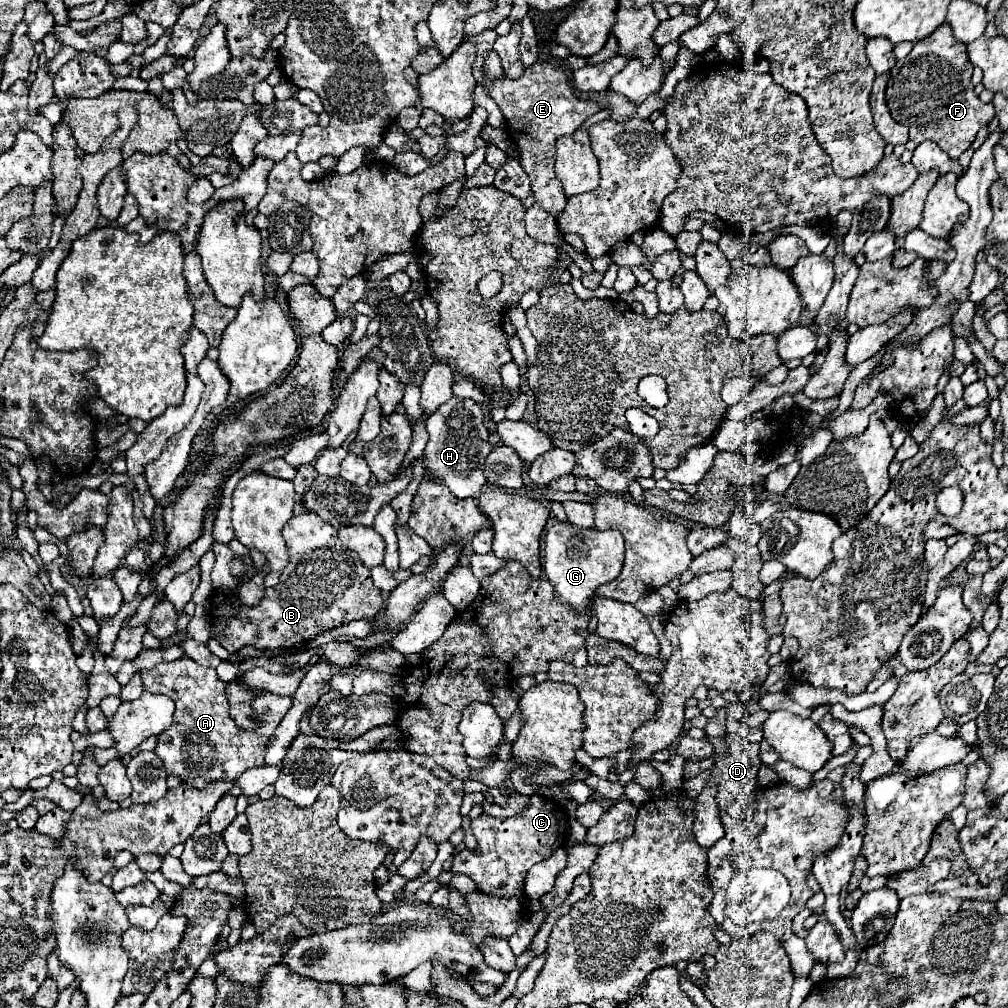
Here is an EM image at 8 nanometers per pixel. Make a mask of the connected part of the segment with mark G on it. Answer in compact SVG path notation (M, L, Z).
M564 521L552 525L546 531L544 547L546 547L544 571L548 581L556 589L556 597L564 603L570 603L578 613L586 609L588 599L594 595L596 587L614 581L622 571L624 539L620 531L582 529Z

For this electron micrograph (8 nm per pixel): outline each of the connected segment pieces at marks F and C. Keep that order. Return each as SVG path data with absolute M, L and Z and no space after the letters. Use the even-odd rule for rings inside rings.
M944 23L926 39L914 43L914 49L890 71L890 83L886 89L888 109L898 123L908 125L912 141L922 143L930 139L952 159L958 159L972 145L978 129L996 115L992 103L982 103L974 93L970 81L972 73L974 65L968 59L966 45L954 39L952 29ZM940 91L944 91L944 95L938 95ZM930 97L940 99L932 99L928 101L930 105L924 107L924 99Z
M540 795L530 797L528 805L518 815L512 815L508 819L496 819L482 813L472 821L478 853L464 849L458 855L454 855L450 873L468 875L476 883L478 891L486 895L512 897L524 893L524 881L528 869L538 861L548 859L554 853L554 849L564 845L566 829L568 821L562 805L548 801L546 797Z

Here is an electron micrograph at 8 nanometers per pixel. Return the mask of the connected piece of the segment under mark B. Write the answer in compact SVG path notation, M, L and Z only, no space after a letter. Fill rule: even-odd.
M316 513L294 515L282 529L282 537L290 551L290 563L282 571L276 589L268 589L258 605L244 607L236 589L230 593L228 589L214 589L210 595L210 633L228 653L236 653L242 647L300 647L332 627L376 617L384 607L382 593L374 587L370 569L356 559L354 551L348 551L340 543L336 529Z

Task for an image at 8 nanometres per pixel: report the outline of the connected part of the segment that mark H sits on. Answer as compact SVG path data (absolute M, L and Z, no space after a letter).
M452 395L444 405L440 405L426 421L426 429L430 433L428 445L424 449L426 471L430 477L440 477L446 487L456 497L474 497L486 483L484 477L484 461L490 453L488 429L482 421L482 411L476 401Z

